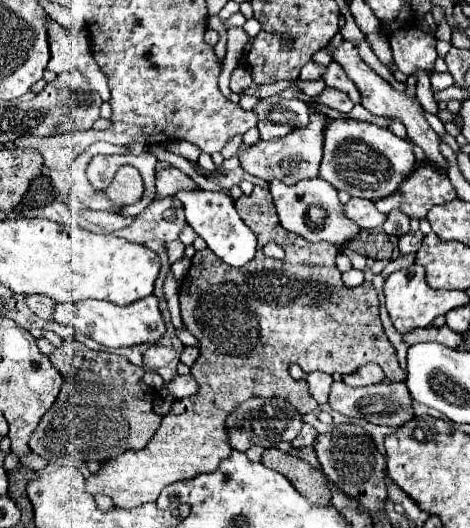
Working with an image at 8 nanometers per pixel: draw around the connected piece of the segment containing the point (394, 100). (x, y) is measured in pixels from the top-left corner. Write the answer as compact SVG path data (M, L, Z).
M343 42L335 52L333 52L333 60L339 62L343 66L343 70L349 74L349 78L357 84L357 88L361 90L361 104L371 112L371 114L377 114L377 116L389 116L389 118L399 118L405 128L407 128L407 134L409 138L419 144L423 148L423 152L427 154L427 160L433 162L435 166L439 168L447 168L447 160L443 158L443 154L439 152L439 136L435 134L435 130L429 126L429 122L425 120L425 110L423 106L419 104L417 96L409 96L407 92L397 92L387 80L383 80L373 68L369 68L357 54L357 46L353 42Z

